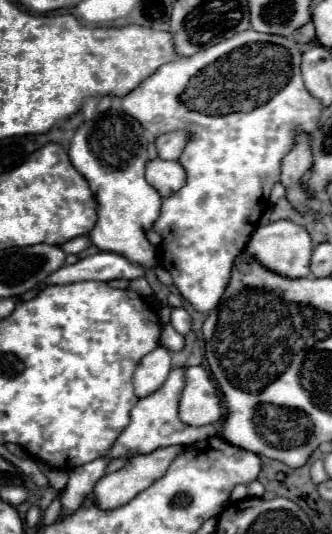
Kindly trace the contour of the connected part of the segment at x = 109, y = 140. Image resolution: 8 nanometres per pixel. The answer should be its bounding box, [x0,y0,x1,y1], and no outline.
[68,108,162,268]

